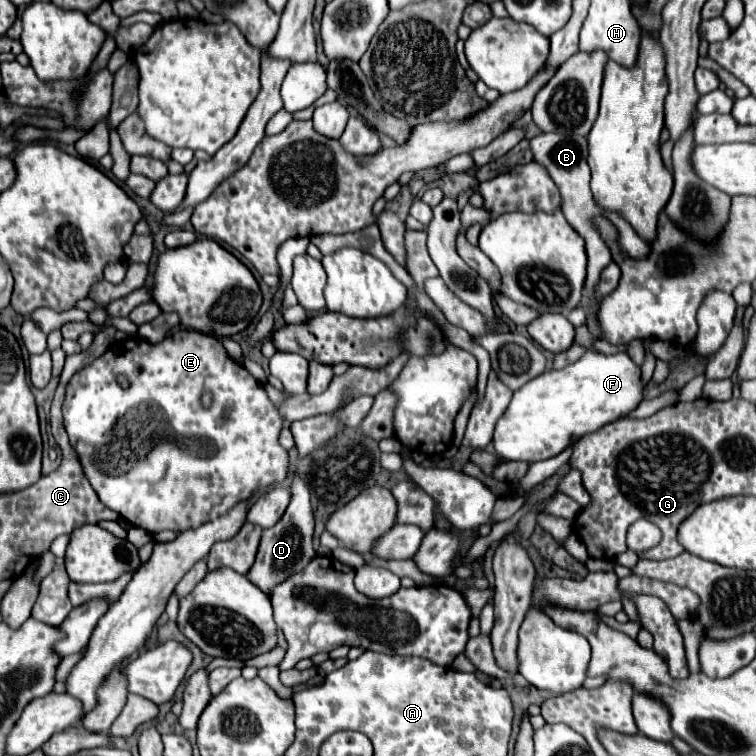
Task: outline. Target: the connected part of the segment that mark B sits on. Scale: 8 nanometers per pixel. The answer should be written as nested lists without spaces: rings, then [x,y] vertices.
[[[555,132],[553,134],[539,134],[531,140],[531,150],[533,150],[535,160],[547,168],[555,186],[559,188],[559,194],[563,198],[563,204],[561,204],[563,216],[583,236],[583,240],[587,244],[587,282],[585,282],[585,288],[591,292],[599,280],[601,270],[611,262],[611,254],[609,254],[609,248],[603,244],[599,232],[595,232],[595,228],[591,224],[591,216],[603,214],[603,210],[597,208],[593,194],[589,190],[591,172],[587,166],[587,140],[583,136],[563,136],[563,134],[555,134]]]

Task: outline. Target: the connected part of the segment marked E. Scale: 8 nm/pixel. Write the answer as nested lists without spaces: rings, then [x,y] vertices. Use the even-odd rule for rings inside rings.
[[[179,330],[179,332],[167,334],[157,344],[151,344],[151,342],[147,342],[143,338],[125,338],[121,342],[115,342],[113,346],[109,346],[103,356],[95,358],[89,366],[79,370],[71,378],[71,382],[67,384],[67,396],[65,396],[65,402],[63,402],[63,420],[65,420],[65,430],[69,434],[69,442],[73,444],[75,452],[79,454],[79,462],[83,466],[83,472],[89,478],[91,486],[95,488],[99,500],[105,506],[119,512],[123,520],[127,520],[129,524],[133,524],[137,528],[143,528],[149,534],[157,534],[161,530],[173,530],[173,532],[179,534],[179,532],[197,528],[197,526],[201,526],[201,524],[205,524],[209,520],[215,520],[215,518],[223,516],[237,502],[251,500],[251,496],[257,490],[273,486],[273,484],[281,484],[287,478],[287,472],[289,472],[289,454],[279,444],[279,432],[281,432],[281,422],[283,420],[279,416],[279,410],[267,398],[267,392],[265,392],[263,384],[259,384],[241,364],[237,364],[235,360],[229,358],[229,354],[223,348],[221,340],[217,340],[213,336],[207,336],[203,332],[195,332],[195,330]],[[119,374],[123,374],[129,380],[127,388],[123,388],[117,382]],[[205,392],[211,394],[209,408],[205,408],[201,404],[201,396]]]

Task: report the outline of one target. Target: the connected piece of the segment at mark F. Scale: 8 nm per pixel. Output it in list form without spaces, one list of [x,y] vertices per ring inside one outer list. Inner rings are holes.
[[[587,350],[575,364],[563,370],[547,370],[513,394],[509,408],[495,426],[495,452],[503,460],[539,462],[553,458],[585,434],[633,412],[643,400],[643,390],[641,368],[625,352],[605,356]]]

